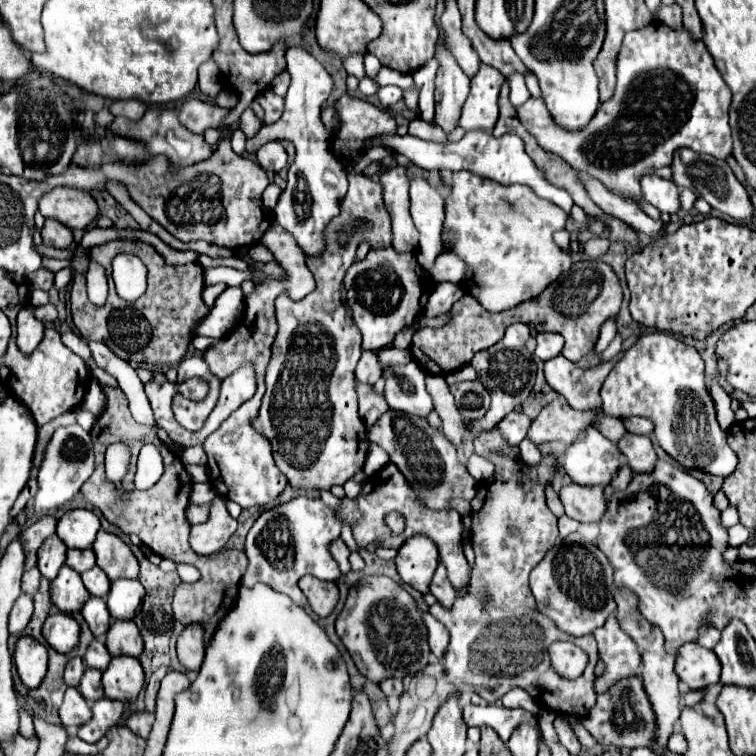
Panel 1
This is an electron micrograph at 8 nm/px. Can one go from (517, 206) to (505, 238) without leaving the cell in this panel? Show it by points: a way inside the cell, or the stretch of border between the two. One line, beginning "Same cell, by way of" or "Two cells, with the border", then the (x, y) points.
Same cell, by way of (512, 241)

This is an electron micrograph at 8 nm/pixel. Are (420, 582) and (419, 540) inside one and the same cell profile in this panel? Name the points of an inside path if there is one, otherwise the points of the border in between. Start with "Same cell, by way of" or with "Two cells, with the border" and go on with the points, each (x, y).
Same cell, by way of (419, 561)

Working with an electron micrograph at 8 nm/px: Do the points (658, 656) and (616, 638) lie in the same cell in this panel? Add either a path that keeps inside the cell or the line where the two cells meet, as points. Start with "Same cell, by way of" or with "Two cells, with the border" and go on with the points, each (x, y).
Two cells, with the border (614, 613), (618, 618), (622, 631), (632, 641), (636, 642), (637, 650), (640, 652), (641, 657), (639, 672)

